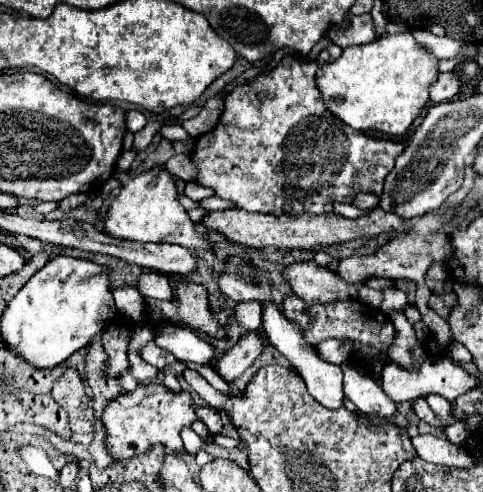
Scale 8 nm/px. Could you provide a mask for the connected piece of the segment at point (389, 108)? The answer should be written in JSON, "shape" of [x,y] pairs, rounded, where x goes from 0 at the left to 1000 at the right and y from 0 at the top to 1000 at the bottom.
{"shape":[[[795,69],[766,89],[725,93],[708,114],[671,130],[654,171],[671,211],[733,264],[783,264],[836,276],[886,207],[886,179],[907,159],[907,118],[870,93],[853,69]]]}

